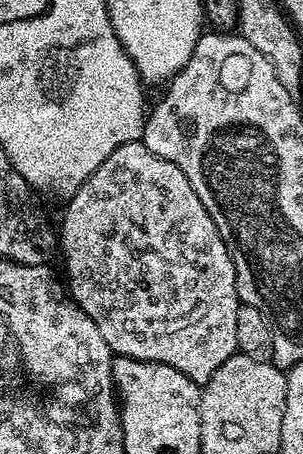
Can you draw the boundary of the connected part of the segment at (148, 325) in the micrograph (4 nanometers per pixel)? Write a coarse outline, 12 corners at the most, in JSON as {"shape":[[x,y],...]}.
{"shape":[[117,147],[66,205],[112,354],[206,385],[235,264],[177,163]]}

